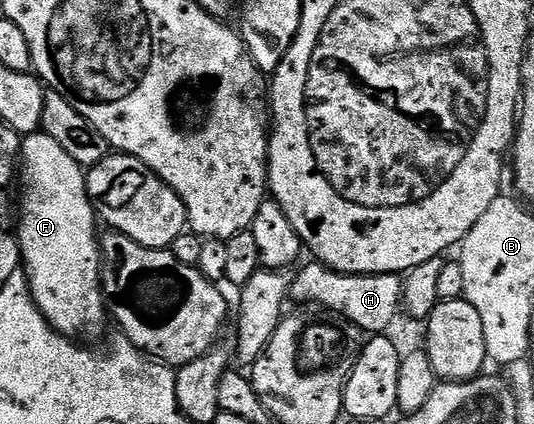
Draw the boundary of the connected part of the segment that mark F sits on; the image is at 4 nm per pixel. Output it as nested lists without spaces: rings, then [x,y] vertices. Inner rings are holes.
[[[37,131],[27,134],[20,142],[20,156],[18,158],[18,181],[24,184],[24,190],[18,193],[18,236],[20,238],[20,259],[22,262],[22,271],[28,277],[28,290],[34,299],[34,303],[38,307],[38,311],[50,323],[50,327],[63,337],[73,339],[84,339],[80,337],[88,337],[91,333],[96,333],[103,323],[104,317],[106,321],[106,302],[104,299],[104,290],[100,287],[100,242],[98,240],[98,232],[96,233],[96,225],[98,226],[98,218],[96,211],[92,207],[92,201],[88,198],[88,183],[86,180],[85,166],[79,165],[74,159],[70,159],[70,155],[66,155],[66,150],[55,139],[50,139],[50,135],[43,131]]]

